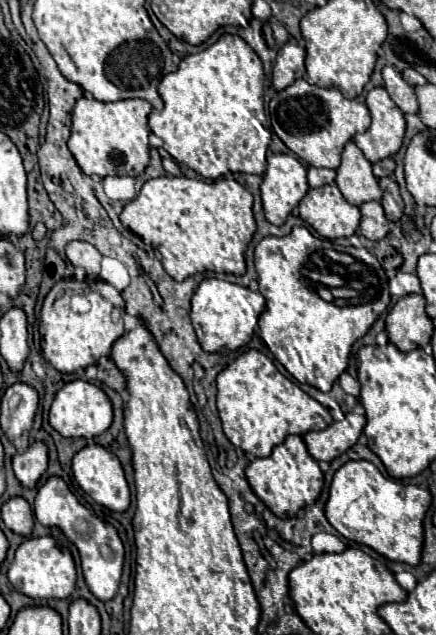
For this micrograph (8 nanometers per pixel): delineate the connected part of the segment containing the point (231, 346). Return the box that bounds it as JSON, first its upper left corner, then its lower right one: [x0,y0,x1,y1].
[191,278,265,352]

